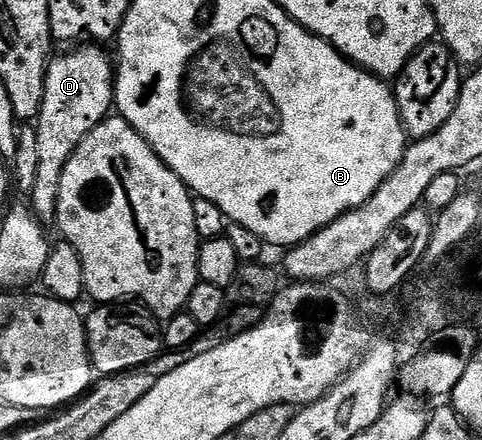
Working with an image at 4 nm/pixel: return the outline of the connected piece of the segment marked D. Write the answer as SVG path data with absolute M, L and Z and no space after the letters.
M77 46L72 50L65 50L62 56L54 55L52 59L50 59L47 78L45 79L45 98L43 100L41 112L38 114L35 121L40 160L35 186L31 193L31 207L37 216L45 222L48 222L48 220L52 221L57 215L59 182L63 178L65 164L70 156L73 155L74 150L79 146L79 142L83 142L83 138L87 138L87 134L91 134L91 130L95 130L95 126L110 115L111 109L115 104L114 61L112 59L109 61L108 54L101 49L104 47L81 47L85 46Z

